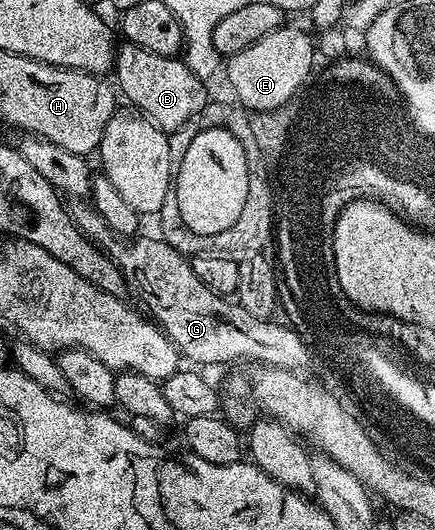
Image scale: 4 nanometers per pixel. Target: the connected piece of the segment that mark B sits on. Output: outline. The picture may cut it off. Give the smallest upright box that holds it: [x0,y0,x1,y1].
[113,44,209,132]

